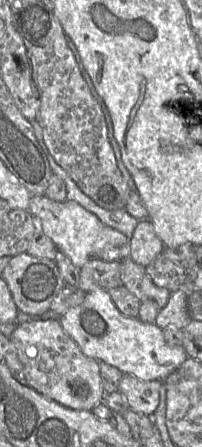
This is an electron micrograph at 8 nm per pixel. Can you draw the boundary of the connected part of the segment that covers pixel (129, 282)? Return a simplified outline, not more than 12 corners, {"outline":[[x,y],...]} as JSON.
{"outline":[[120,262],[123,286],[161,309],[171,292],[156,286],[144,266]]}

